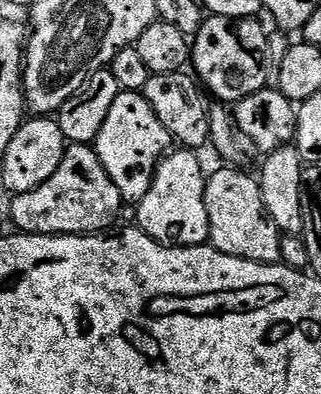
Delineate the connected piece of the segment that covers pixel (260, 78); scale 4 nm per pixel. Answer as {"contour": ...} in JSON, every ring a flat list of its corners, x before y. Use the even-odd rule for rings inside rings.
{"contour":[[207,17,193,35,188,58,194,62,193,73,204,87,205,93,219,98,219,103,233,104,252,96,252,92,267,89,266,34,258,18]]}

